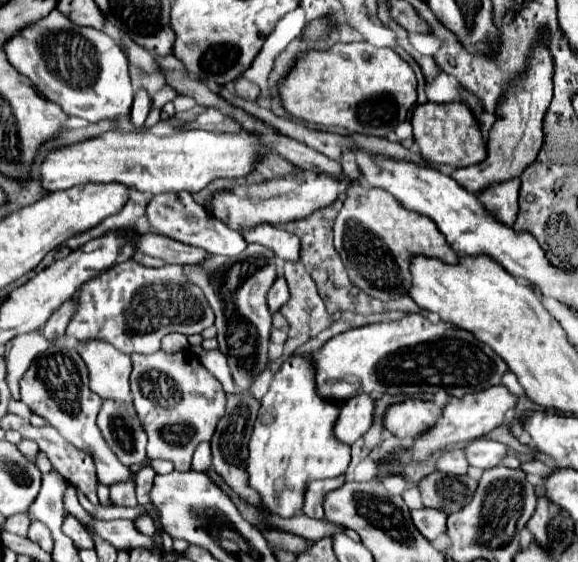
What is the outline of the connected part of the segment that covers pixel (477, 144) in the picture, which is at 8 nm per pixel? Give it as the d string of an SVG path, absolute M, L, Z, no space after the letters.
M425 102L417 104L411 114L413 138L421 150L421 156L433 166L463 168L475 162L483 162L487 156L487 142L481 136L481 128L465 102Z

